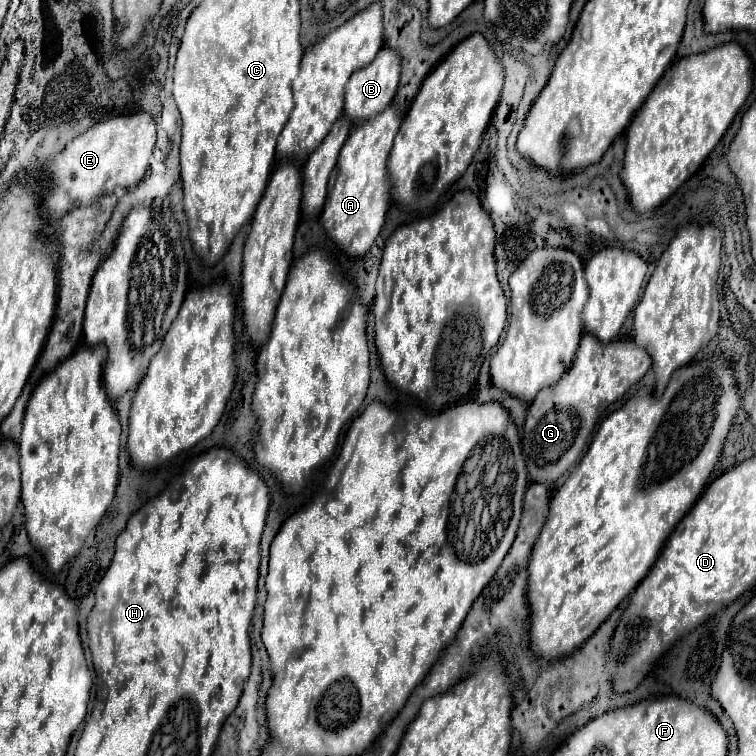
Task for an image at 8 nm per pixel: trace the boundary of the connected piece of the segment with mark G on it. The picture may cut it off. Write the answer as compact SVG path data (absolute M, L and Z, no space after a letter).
M583 334L573 366L555 386L543 388L529 404L523 428L523 456L529 464L531 482L555 482L571 470L581 458L583 448L605 408L637 384L649 368L649 352L633 340L613 340L611 344L601 344L593 334Z

